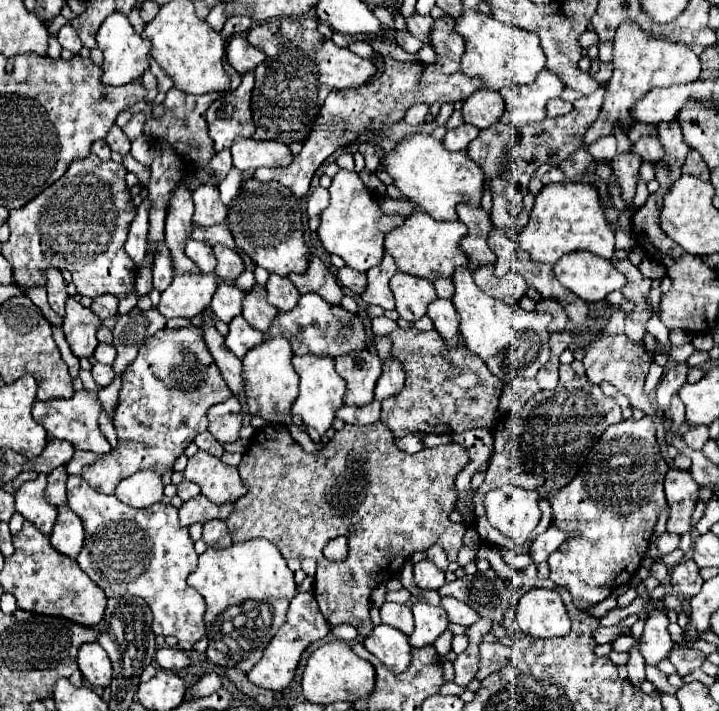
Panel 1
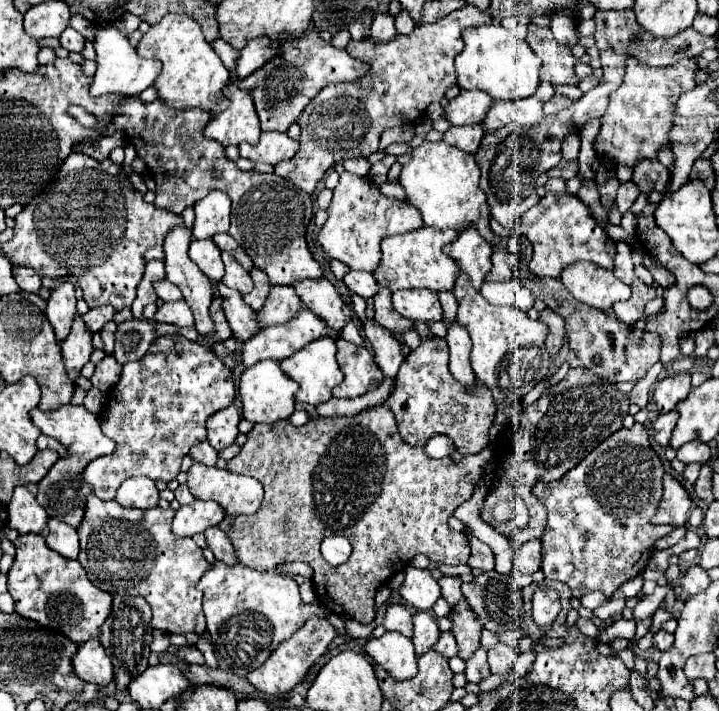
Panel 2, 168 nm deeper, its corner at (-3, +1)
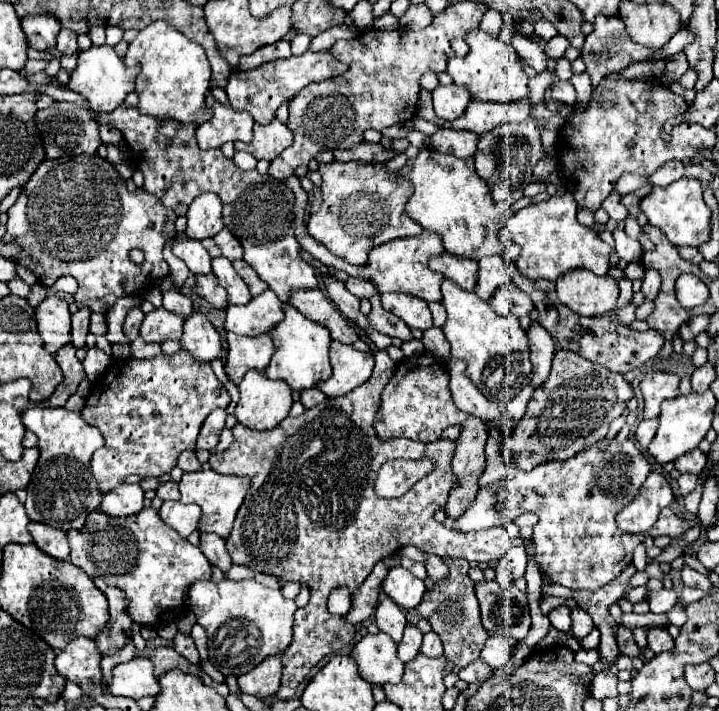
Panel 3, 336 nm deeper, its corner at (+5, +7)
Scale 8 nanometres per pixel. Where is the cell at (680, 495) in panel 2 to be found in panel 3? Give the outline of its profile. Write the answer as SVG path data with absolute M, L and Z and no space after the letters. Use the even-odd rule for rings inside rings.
M651 472L645 484L641 486L637 498L617 514L617 524L623 532L647 532L659 512L673 502L673 492L667 478L661 472Z

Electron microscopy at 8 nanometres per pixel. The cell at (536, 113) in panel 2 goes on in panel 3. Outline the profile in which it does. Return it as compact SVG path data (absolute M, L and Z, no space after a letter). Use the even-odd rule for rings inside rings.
M471 100L465 114L451 122L451 128L457 130L471 130L475 134L483 134L493 130L503 122L523 122L529 118L531 102L517 100L509 104L493 104L493 102L477 102Z

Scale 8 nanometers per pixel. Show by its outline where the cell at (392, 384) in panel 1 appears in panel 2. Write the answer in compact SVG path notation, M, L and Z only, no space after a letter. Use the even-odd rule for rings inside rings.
M375 320L363 322L363 332L365 332L367 340L371 342L375 360L377 360L379 368L383 370L385 378L395 378L399 372L399 366L403 362L401 346L395 340L395 336L389 330L385 330L383 326L379 326Z

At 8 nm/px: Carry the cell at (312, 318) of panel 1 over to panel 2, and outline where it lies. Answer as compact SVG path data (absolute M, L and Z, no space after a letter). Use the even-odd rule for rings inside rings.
M307 308L299 312L299 316L295 320L289 320L285 324L277 324L277 326L269 326L269 328L261 328L257 334L253 334L247 342L243 342L241 348L241 358L243 358L243 366L249 368L261 360L285 360L289 356L293 356L297 350L301 350L305 344L317 340L319 336L331 336L331 338L339 338L339 334L335 334L333 330L329 330L325 326L325 322L317 316L313 316L313 312L309 312Z

